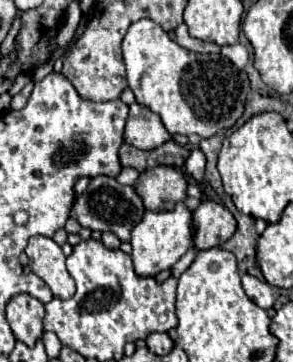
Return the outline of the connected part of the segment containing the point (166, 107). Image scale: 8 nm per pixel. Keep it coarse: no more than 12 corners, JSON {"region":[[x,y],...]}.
{"region":[[155,21],[123,39],[129,89],[175,135],[243,115],[249,79]]}

